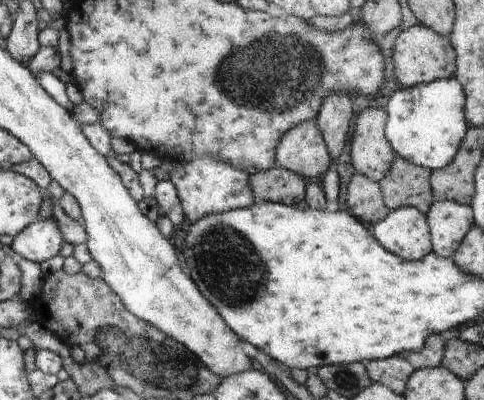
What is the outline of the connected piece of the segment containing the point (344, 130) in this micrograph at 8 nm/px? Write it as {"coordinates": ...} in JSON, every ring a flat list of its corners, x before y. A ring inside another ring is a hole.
{"coordinates":[[337,92,329,94,323,100,315,118,333,162,336,162,343,152,352,116,351,95]]}

